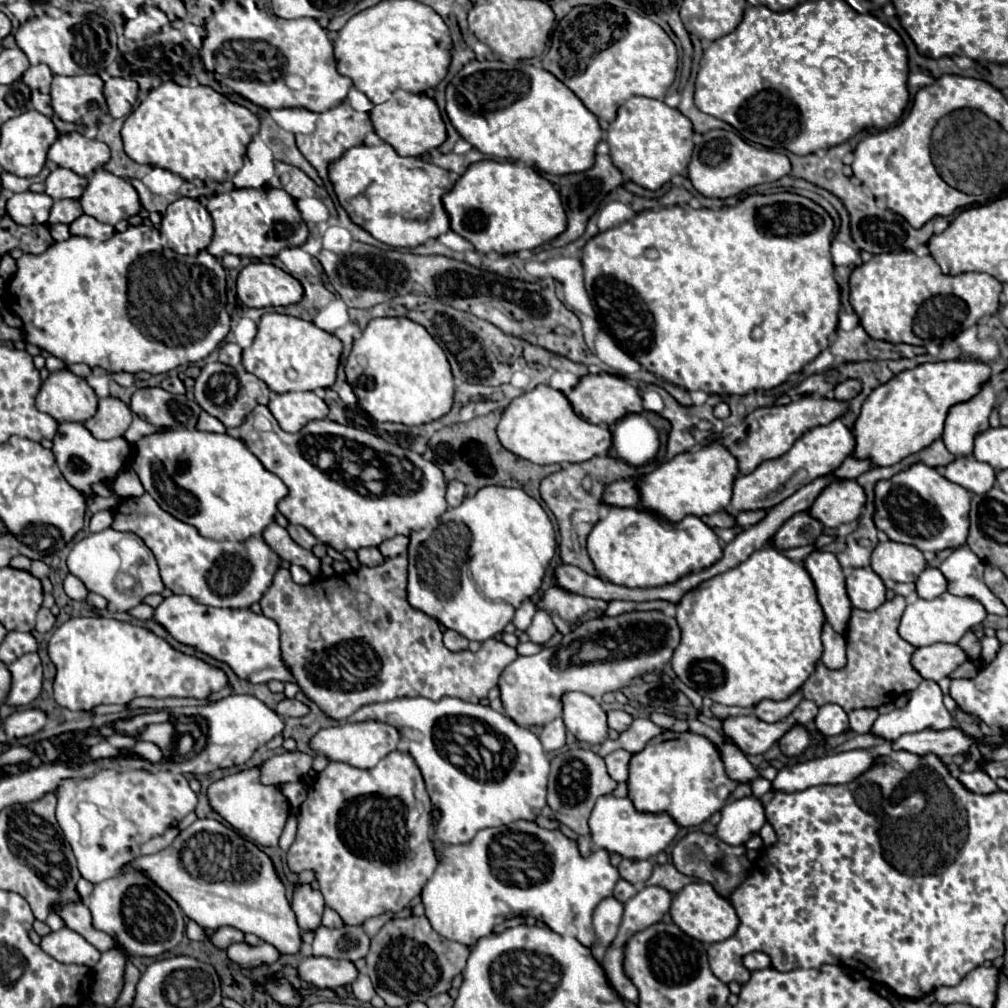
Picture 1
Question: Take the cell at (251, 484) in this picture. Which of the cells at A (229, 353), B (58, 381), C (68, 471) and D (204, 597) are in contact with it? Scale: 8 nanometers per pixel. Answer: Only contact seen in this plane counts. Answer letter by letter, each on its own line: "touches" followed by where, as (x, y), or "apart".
A: apart
B: apart
C: touches (132, 454)
D: touches (194, 526)

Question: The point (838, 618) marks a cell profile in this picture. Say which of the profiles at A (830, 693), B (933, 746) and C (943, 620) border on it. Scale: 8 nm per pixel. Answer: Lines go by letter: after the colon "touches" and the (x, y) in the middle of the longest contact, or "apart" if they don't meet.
A: touches (848, 620)
B: apart
C: apart

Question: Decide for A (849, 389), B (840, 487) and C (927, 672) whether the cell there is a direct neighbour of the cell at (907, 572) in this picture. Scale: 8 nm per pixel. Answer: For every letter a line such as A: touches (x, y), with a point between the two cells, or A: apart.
A: apart
B: apart
C: apart

